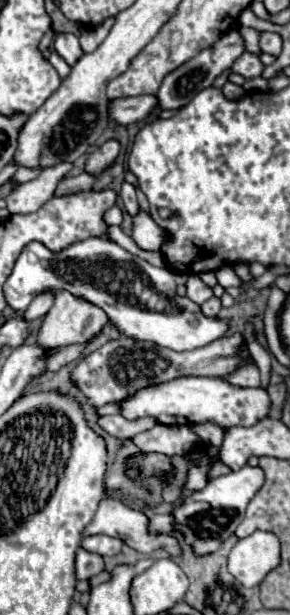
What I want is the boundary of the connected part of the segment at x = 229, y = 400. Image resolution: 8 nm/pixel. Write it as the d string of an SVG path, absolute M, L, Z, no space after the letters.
M178 377L172 381L166 381L164 385L150 385L148 389L140 389L132 397L126 397L124 401L118 401L122 417L128 417L128 421L136 421L140 417L156 417L158 423L164 425L186 425L186 423L204 423L204 421L214 421L222 429L234 427L234 425L244 425L250 427L264 419L270 411L270 399L264 389L242 389L226 383L220 377Z

